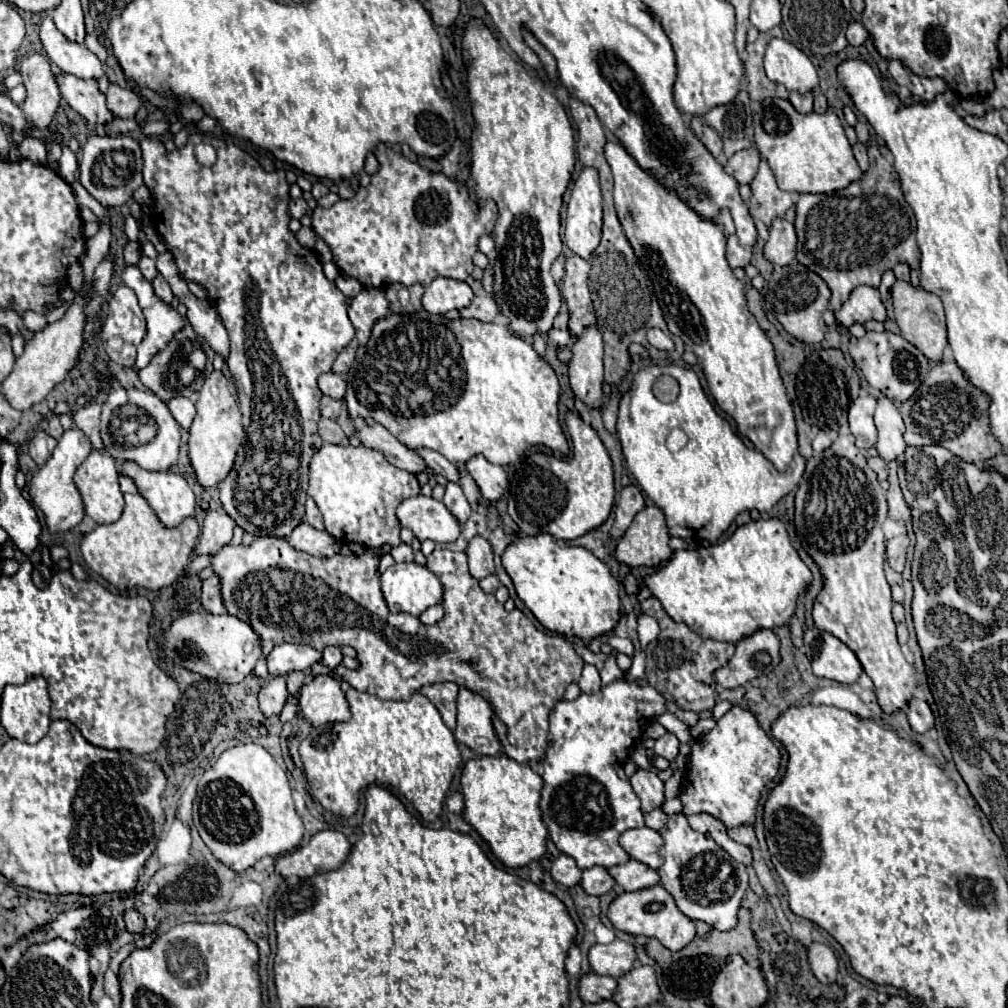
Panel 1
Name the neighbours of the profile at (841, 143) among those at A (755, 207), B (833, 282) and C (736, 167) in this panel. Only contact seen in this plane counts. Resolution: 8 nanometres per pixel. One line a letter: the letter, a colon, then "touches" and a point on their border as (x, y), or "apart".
A: touches (776, 179)
B: touches (831, 192)
C: touches (757, 149)

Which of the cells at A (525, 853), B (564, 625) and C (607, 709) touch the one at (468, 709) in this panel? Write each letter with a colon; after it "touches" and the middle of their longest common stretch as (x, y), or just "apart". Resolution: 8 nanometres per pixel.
A: touches (487, 755)
B: apart
C: apart

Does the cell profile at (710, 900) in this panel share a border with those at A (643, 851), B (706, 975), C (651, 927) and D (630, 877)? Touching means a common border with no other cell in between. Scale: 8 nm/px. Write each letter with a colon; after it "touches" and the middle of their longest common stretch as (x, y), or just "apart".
A: touches (659, 850)
B: touches (717, 928)
C: touches (676, 903)
D: touches (658, 876)

